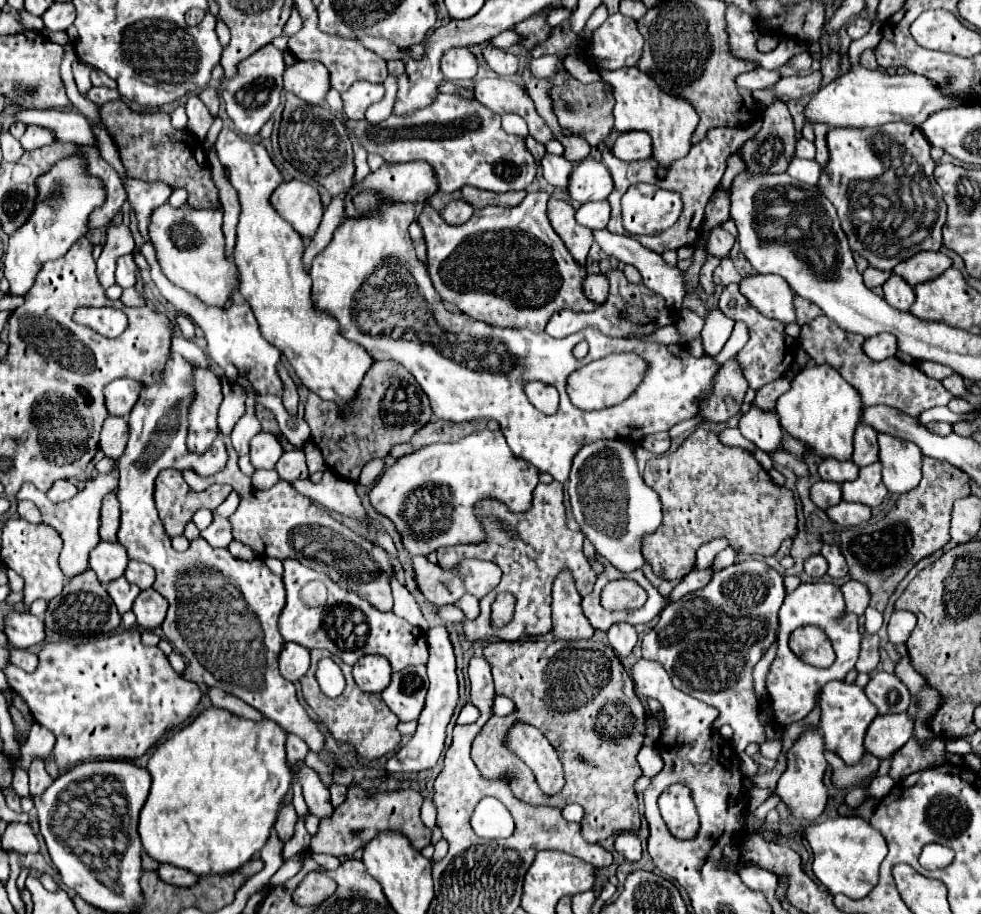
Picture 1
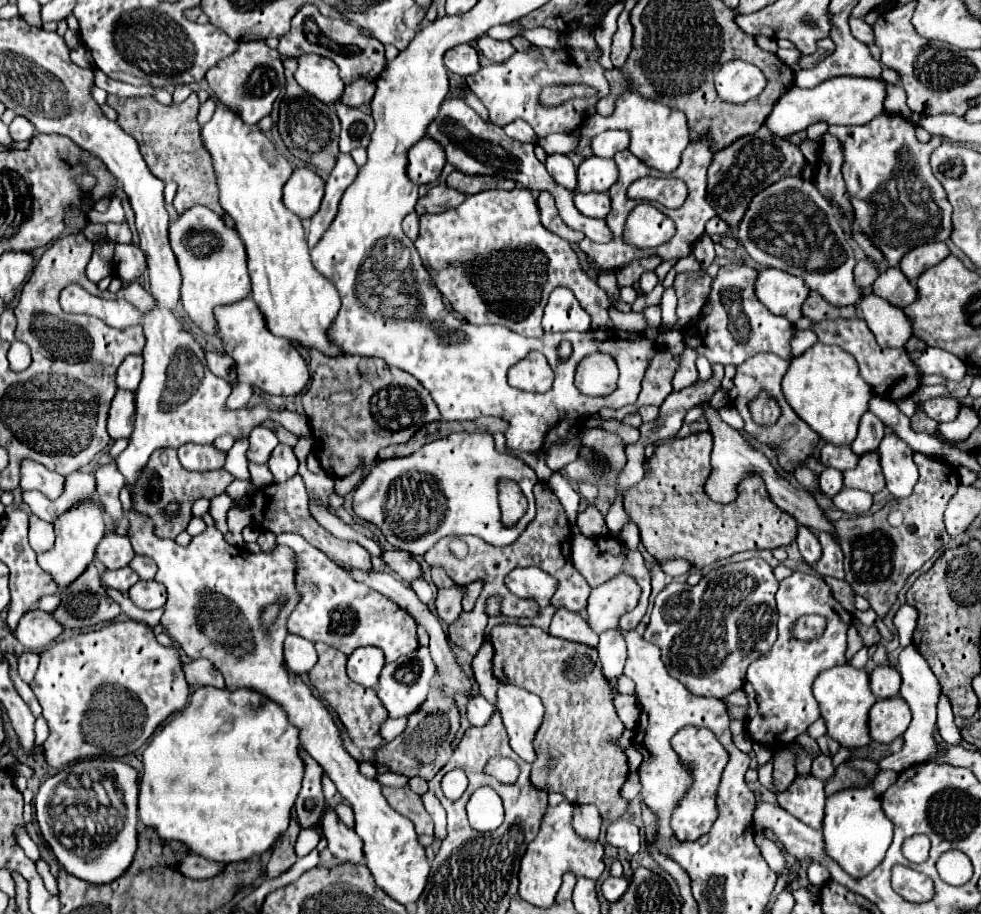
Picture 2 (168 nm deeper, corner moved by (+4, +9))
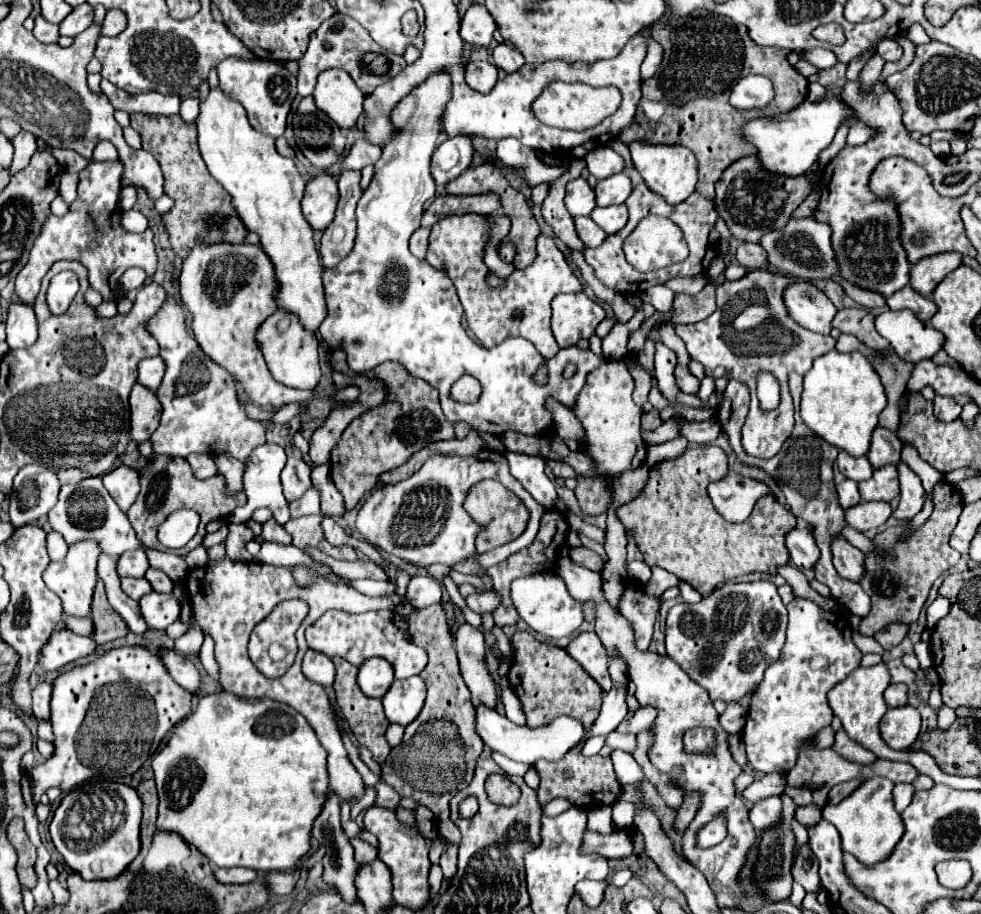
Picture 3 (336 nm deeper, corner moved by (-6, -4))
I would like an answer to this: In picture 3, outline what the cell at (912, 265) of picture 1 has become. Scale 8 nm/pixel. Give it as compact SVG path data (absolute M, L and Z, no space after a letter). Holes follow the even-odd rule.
M940 253L940 255L924 257L910 269L910 285L920 295L930 297L934 287L948 273L952 273L960 263L962 263L962 255L960 253Z

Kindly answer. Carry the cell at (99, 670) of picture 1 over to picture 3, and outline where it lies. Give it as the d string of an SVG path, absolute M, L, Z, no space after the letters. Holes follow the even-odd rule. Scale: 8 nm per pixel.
M122 645L106 651L98 659L78 665L54 679L50 721L54 727L54 753L48 761L30 771L32 797L38 803L46 787L60 787L70 791L84 781L96 777L124 777L136 773L158 749L164 735L192 711L192 695L172 681L160 649L146 649L142 645Z

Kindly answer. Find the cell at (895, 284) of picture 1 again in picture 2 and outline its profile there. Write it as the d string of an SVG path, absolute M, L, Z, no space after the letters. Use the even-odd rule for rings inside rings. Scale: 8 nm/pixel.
M886 268L884 272L880 272L872 290L876 296L880 296L900 308L906 308L918 296L916 288L908 282L908 278L902 274L900 268Z

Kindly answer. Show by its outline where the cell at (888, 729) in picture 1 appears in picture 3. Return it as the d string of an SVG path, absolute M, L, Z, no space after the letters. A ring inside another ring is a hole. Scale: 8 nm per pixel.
M912 705L888 709L880 721L882 739L890 749L908 749L920 733L920 713Z

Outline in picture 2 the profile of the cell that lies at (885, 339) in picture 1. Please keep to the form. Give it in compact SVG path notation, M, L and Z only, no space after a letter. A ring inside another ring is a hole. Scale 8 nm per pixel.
M864 294L858 308L880 346L904 348L912 338L910 318L900 306L894 306L888 300L878 298L876 294Z

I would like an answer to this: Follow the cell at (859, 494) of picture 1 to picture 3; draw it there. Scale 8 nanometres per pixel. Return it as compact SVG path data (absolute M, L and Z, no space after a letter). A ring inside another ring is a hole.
M884 465L874 469L874 475L862 483L858 483L860 495L864 501L886 501L890 503L898 497L898 479L896 479L896 465Z

